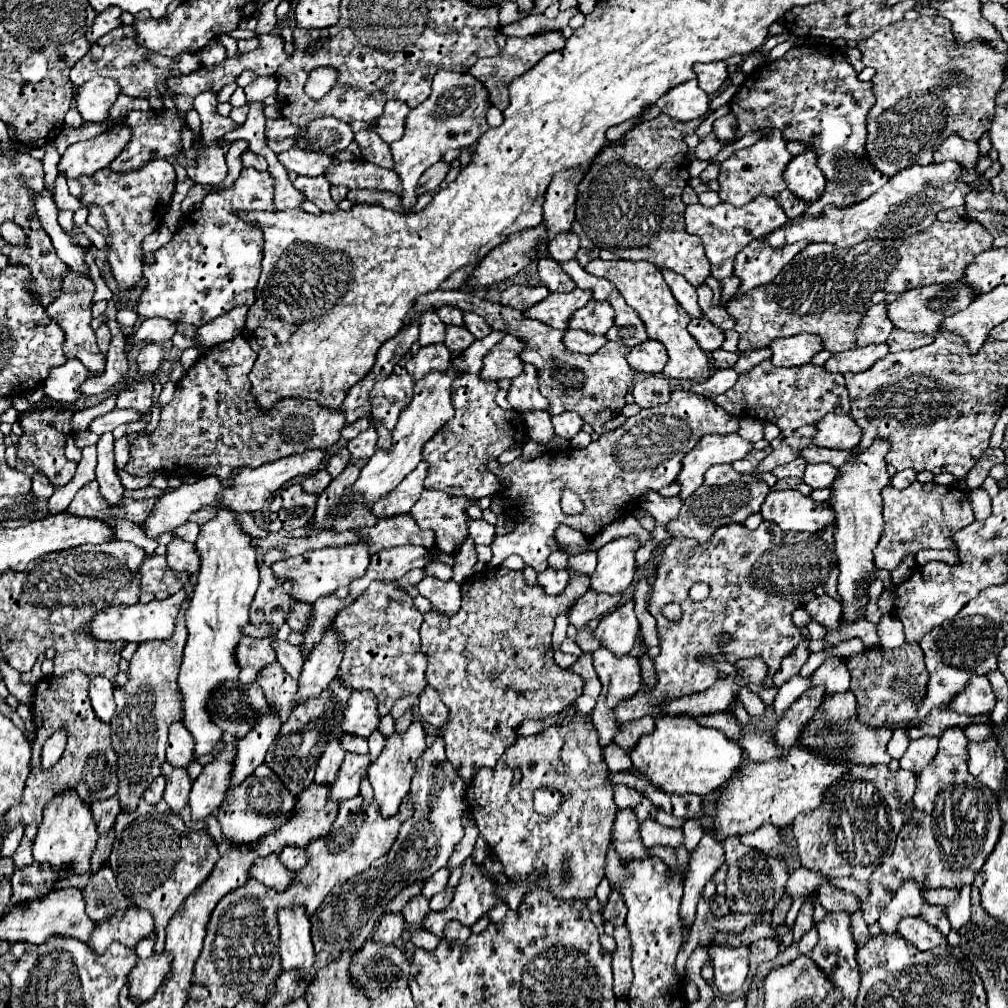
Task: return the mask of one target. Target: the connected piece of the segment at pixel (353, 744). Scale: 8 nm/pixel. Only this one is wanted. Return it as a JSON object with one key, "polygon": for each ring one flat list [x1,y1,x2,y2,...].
{"polygon":[[342,736,340,742,346,752,356,752,356,754,368,752,368,740,364,736]]}

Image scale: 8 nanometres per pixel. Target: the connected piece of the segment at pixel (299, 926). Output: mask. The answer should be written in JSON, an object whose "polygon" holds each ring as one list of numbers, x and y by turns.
{"polygon":[[302,906,280,908,278,924,282,970,300,972,300,982,310,984,308,980,304,980,304,976,310,974,318,956,310,940,310,918,306,916,306,910]]}

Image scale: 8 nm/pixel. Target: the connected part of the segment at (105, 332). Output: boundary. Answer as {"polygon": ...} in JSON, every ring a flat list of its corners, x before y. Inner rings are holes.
{"polygon":[[106,322,96,330,96,338,98,338,98,348,100,348,100,352,106,356,106,352,108,352,108,344,110,344,110,330,108,330,108,326,106,326]]}

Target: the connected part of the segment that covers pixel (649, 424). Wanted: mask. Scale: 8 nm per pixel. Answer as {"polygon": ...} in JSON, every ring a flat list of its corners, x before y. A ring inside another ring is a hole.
{"polygon":[[676,390,676,392,672,392,672,396,666,404,656,406,656,408,648,408,648,410,640,410,640,414,628,418,620,428,600,436,596,442,590,442,590,446,584,448,584,450,576,450,576,448,546,450,536,460,516,458,506,466,500,466,496,460,490,460,488,468,492,468,492,472,496,472,496,476,500,478,500,484,502,484,500,498,506,500,506,502,502,502,504,510,508,510,512,518,516,518,516,528,510,534,496,536,492,540,492,544,490,544,490,548,492,548,490,566,500,566,506,556,518,554,536,572,546,570,548,568,546,560,548,560,550,552,558,550,556,540,554,540,554,530,556,530,558,524,568,524,568,526,584,532,586,536,598,534,602,528,606,528,614,520,620,520,620,518,624,518,624,514,632,512,638,498,648,488,660,490,660,488,672,484,674,478,678,476,680,468,682,468,682,458,694,448,694,444,704,434,726,436,726,434,738,432,738,428,740,428,740,418,730,414,730,412,724,412,724,408,714,404,710,398,706,398,702,394,686,392,686,390],[564,486,568,486,576,494,580,494,580,498,586,506,582,514,568,516,560,510,560,488,564,488]]}

